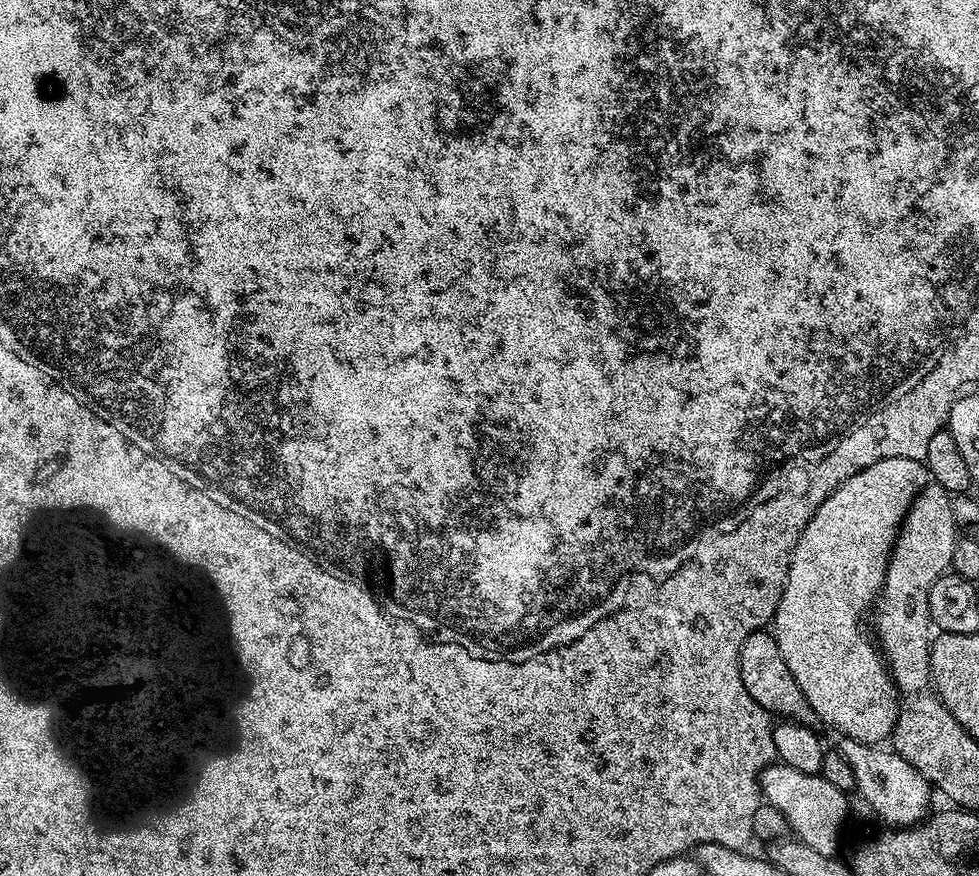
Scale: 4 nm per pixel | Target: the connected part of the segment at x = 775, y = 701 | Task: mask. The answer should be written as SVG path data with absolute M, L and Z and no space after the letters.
M771 631L755 632L746 638L746 642L742 642L740 673L750 698L754 698L754 702L758 702L758 706L765 708L773 717L795 720L798 724L809 726L817 723L814 710L810 702L806 702L802 690L798 690L798 682L794 682L794 674L790 674L790 666L786 666L782 650L778 650L778 642Z

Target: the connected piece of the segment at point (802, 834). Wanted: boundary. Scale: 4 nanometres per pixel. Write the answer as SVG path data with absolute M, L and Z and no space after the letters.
M773 762L760 773L760 795L774 810L782 810L791 835L806 846L814 846L822 854L837 855L840 839L848 824L849 797L838 786L830 786L819 774L802 774L790 766Z

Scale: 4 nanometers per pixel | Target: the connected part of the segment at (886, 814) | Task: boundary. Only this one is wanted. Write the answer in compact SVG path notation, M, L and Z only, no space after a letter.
M841 739L839 743L838 751L842 758L846 758L846 762L850 762L850 768L854 770L858 792L864 795L865 802L876 811L877 818L885 820L885 825L893 828L911 828L913 824L921 823L929 815L928 780L921 772L914 770L914 766L910 766L906 758L884 746L846 739Z

